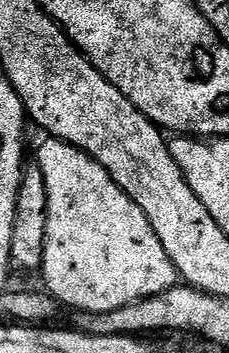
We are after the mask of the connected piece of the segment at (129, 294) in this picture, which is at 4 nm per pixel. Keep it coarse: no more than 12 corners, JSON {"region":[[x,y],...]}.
{"region":[[46,138],[45,291],[111,312],[180,277],[104,166]]}

